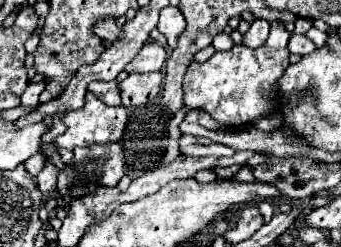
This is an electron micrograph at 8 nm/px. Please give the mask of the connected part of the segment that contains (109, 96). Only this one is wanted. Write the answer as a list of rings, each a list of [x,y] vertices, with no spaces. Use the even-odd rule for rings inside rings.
[[[91,82],[87,86],[87,90],[97,95],[97,98],[107,106],[121,106],[121,96],[119,96],[117,82]]]

